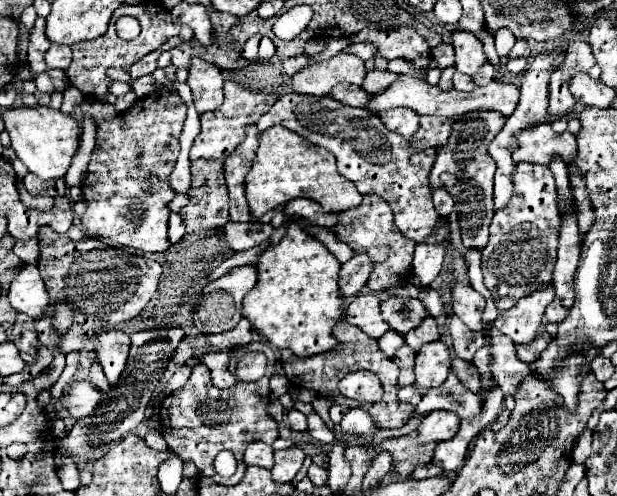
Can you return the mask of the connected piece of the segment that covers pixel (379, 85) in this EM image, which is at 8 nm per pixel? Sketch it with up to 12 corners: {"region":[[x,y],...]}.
{"region":[[371,71],[365,75],[361,89],[367,93],[381,93],[395,73]]}

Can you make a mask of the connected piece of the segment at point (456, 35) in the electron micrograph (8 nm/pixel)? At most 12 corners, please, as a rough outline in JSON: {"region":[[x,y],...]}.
{"region":[[453,31],[455,69],[465,75],[479,71],[483,43],[467,33]]}

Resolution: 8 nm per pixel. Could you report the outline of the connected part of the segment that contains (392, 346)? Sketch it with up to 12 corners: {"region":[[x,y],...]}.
{"region":[[387,331],[377,343],[385,357],[403,345],[397,331]]}

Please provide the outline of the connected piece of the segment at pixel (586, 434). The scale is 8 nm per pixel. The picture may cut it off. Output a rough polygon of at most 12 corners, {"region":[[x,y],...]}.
{"region":[[593,431],[581,433],[572,461],[584,464],[591,452]]}

